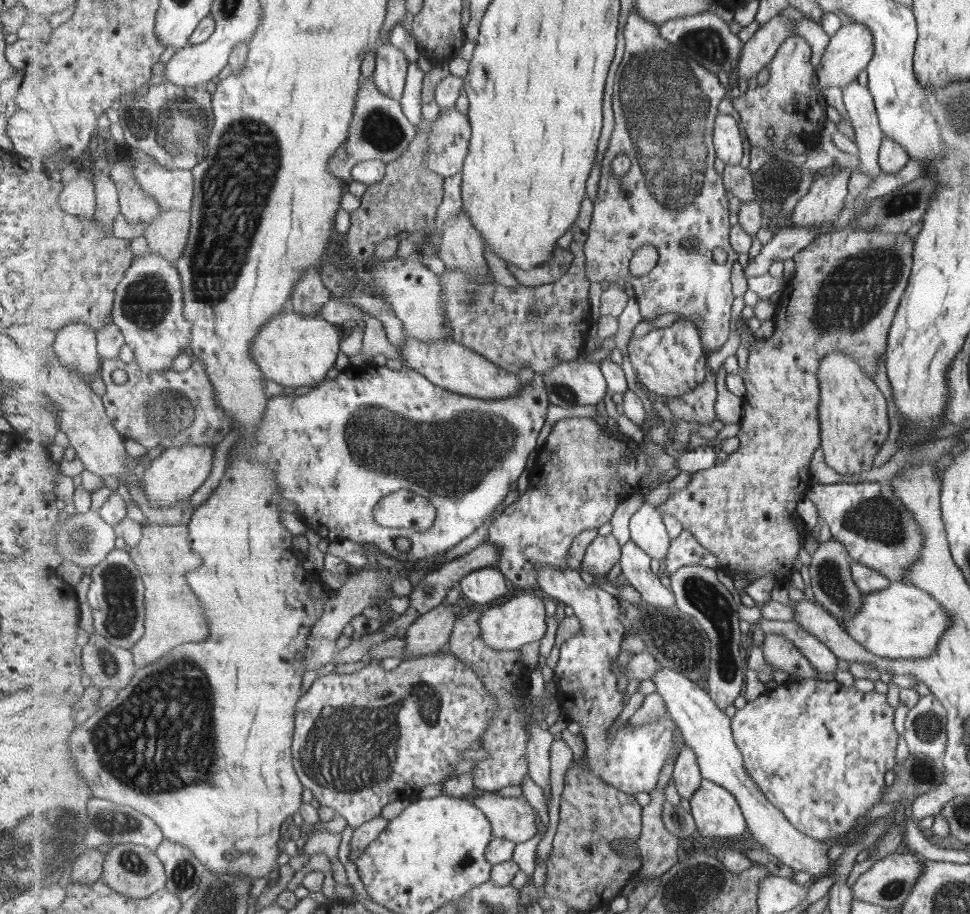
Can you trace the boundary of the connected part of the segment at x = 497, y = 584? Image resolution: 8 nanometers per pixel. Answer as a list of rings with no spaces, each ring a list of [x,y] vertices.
[[[497,566],[473,571],[461,579],[462,596],[484,606],[495,602],[509,592],[505,577]]]

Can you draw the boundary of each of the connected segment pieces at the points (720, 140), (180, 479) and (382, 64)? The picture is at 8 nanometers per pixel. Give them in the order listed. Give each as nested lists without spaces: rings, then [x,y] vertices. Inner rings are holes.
[[[718,114],[715,124],[717,157],[726,165],[738,165],[743,158],[743,126],[739,117]]]
[[[188,444],[169,447],[154,459],[147,470],[142,471],[145,496],[152,506],[168,507],[189,500],[207,480],[215,464],[215,445]]]
[[[387,43],[379,44],[375,53],[376,66],[372,74],[374,83],[385,96],[393,100],[401,100],[407,80],[407,68],[409,68],[409,60],[405,52],[399,50],[399,46]]]

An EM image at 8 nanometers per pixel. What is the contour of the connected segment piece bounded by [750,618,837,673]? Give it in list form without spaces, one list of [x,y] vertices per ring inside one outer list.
[[[760,618],[756,624],[753,623],[750,626],[751,632],[759,627],[763,630],[764,635],[777,634],[790,639],[793,644],[798,646],[798,650],[810,660],[813,667],[821,673],[837,671],[837,656],[817,636],[804,630],[797,622]]]

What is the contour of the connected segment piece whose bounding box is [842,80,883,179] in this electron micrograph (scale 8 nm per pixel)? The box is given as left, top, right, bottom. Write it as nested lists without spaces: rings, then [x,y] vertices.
[[[857,80],[842,89],[852,139],[859,150],[858,172],[875,179],[881,174],[878,165],[878,147],[881,145],[882,130],[878,126],[875,102],[868,86],[861,86]]]

